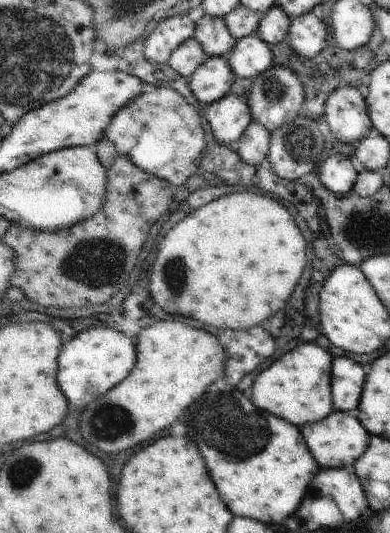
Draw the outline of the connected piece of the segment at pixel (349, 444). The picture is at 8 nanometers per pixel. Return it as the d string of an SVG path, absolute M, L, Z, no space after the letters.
M334 410L325 419L300 427L301 435L312 457L321 468L352 468L368 449L371 435L357 419L355 412Z

